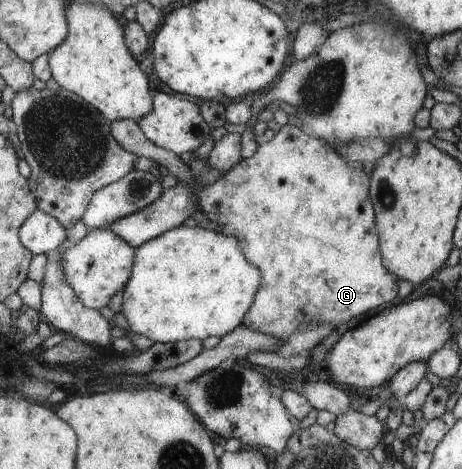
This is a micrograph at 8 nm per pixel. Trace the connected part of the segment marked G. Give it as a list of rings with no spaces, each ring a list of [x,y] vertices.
[[[287,124],[282,126],[275,137],[265,140],[258,145],[257,151],[250,158],[241,158],[240,161],[231,167],[218,181],[204,188],[197,188],[197,196],[201,199],[201,209],[212,223],[216,223],[218,232],[234,236],[242,248],[242,253],[246,259],[253,263],[259,270],[261,282],[259,291],[255,297],[254,305],[247,313],[244,325],[250,326],[253,330],[260,330],[267,334],[272,334],[284,341],[288,340],[295,329],[306,322],[323,321],[332,323],[334,327],[350,321],[358,315],[364,315],[370,309],[376,309],[380,305],[390,303],[396,295],[396,280],[394,275],[386,271],[380,259],[379,239],[375,224],[375,206],[371,202],[371,176],[363,170],[360,162],[348,162],[346,158],[341,158],[326,141],[308,135],[299,127]]]

